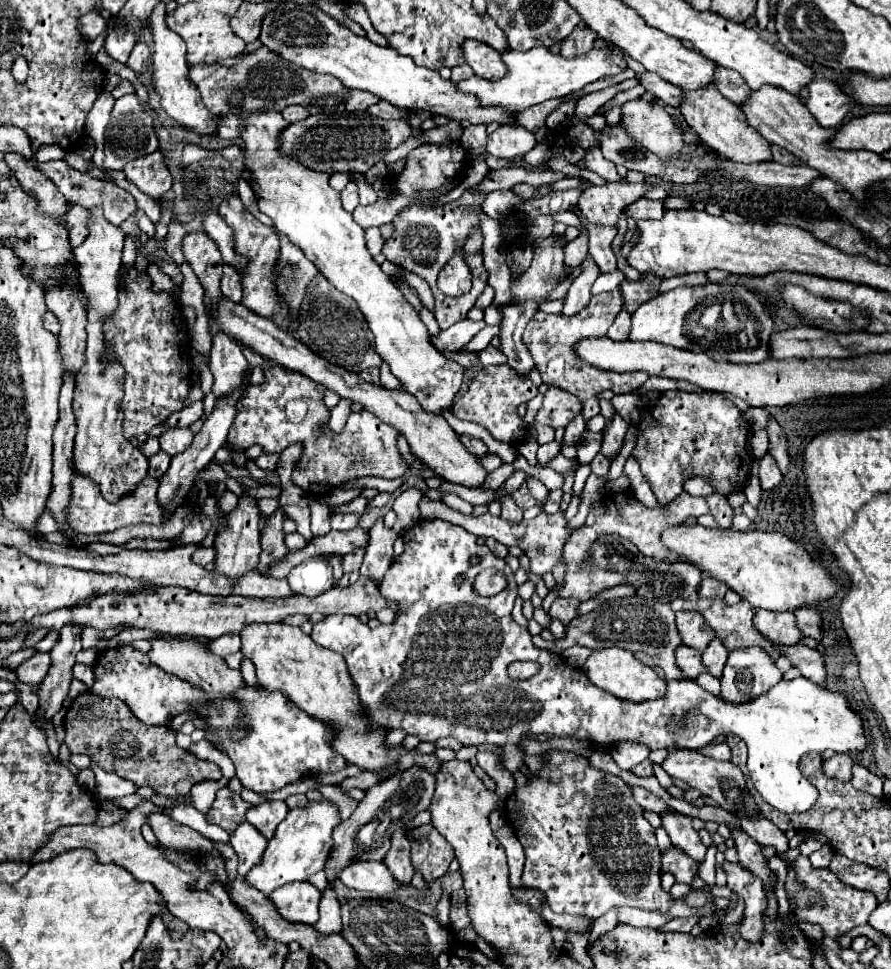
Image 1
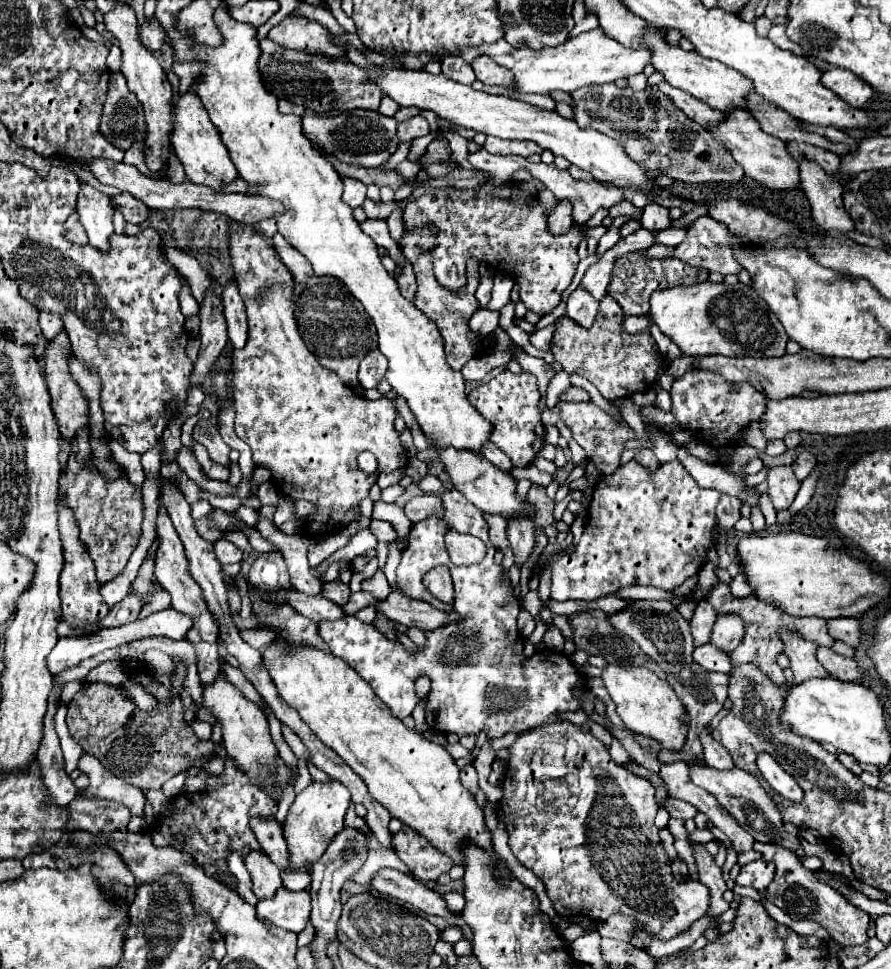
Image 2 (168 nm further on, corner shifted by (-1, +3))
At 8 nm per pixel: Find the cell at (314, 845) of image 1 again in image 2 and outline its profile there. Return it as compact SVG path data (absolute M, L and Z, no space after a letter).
M338 780L312 782L304 792L300 792L290 806L284 820L284 838L288 844L288 868L286 872L296 872L312 866L332 842L332 838L344 828L344 816L350 804L350 790Z

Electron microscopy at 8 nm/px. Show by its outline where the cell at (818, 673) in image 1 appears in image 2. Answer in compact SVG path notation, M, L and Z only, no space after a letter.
M819 647L816 658L832 678L850 680L850 682L858 682L862 678L862 672L858 670L858 666L856 666L856 662L852 658L840 656L840 654L832 652L830 648Z

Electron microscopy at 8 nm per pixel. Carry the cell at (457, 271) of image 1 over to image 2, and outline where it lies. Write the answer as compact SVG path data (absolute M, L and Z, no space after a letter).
M514 182L498 188L486 184L476 198L474 190L438 190L434 194L424 194L416 202L410 202L404 210L404 226L408 230L422 226L424 222L434 222L440 228L434 248L434 274L444 288L460 290L466 284L464 268L466 260L473 256L477 260L484 260L496 272L514 276L520 284L520 300L536 314L548 314L560 304L560 294L572 282L580 260L576 248L582 232L570 230L570 234L554 238L548 234L547 219L538 196L526 194Z

